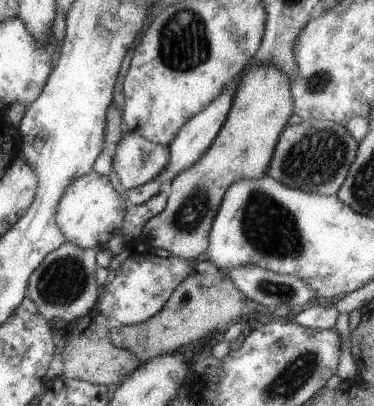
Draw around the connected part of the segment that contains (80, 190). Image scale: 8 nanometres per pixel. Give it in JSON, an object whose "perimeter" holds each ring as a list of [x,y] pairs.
{"perimeter":[[[93,170],[67,187],[57,205],[56,221],[67,242],[86,249],[103,249],[115,235],[121,234],[123,216],[131,206],[127,194],[121,195],[107,175]]]}

